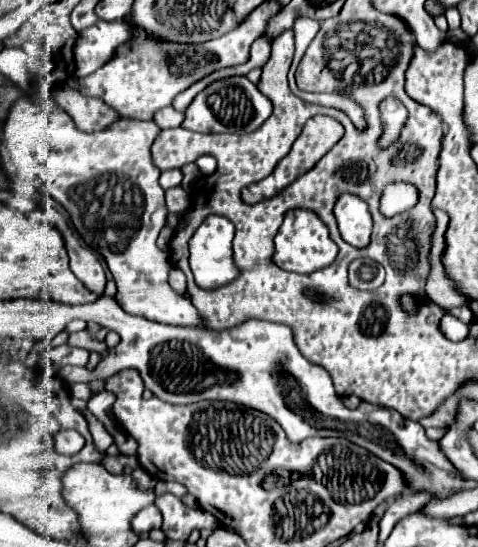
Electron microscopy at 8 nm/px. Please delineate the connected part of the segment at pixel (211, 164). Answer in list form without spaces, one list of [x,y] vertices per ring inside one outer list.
[[[201,155],[195,163],[197,163],[197,167],[201,169],[201,173],[203,173],[203,175],[211,175],[211,173],[215,171],[215,167],[217,167],[215,157],[211,157],[211,155]]]

